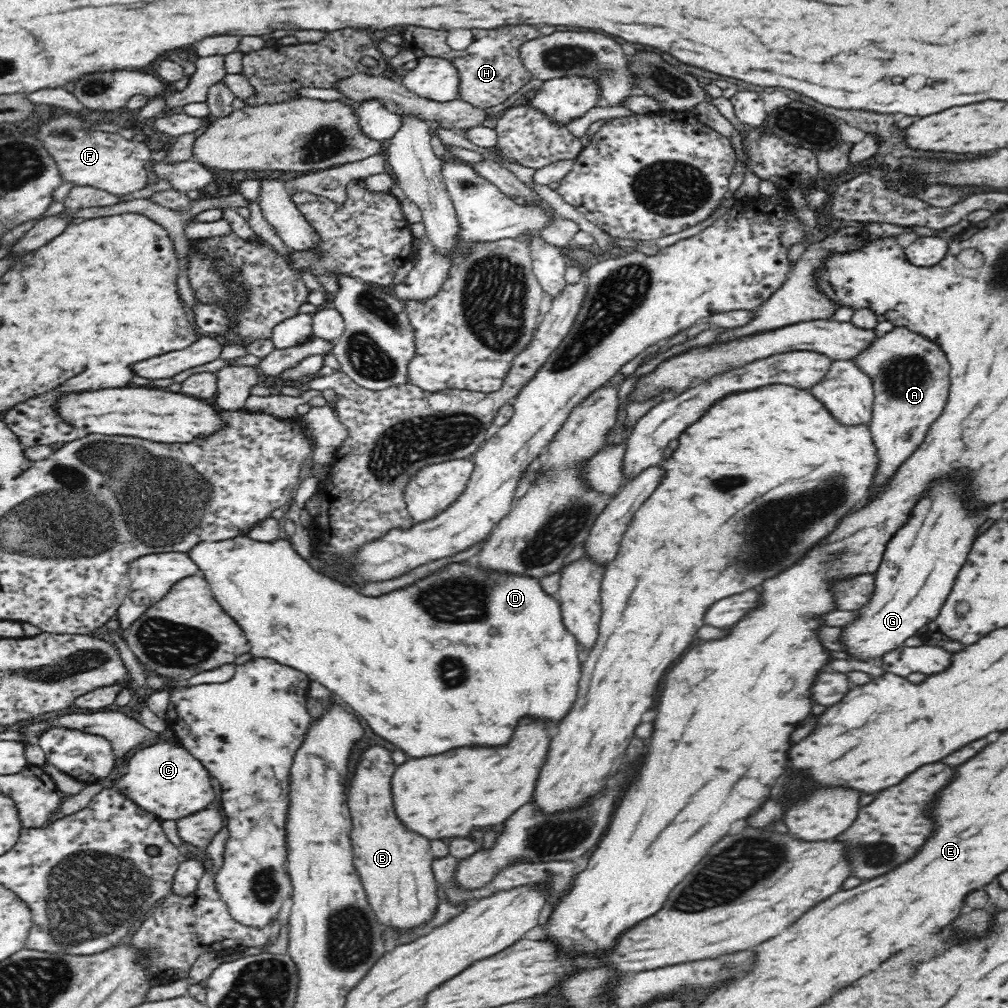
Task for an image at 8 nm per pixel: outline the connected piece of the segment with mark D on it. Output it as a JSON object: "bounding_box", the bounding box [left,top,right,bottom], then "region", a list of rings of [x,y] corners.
{"bounding_box":[186,535,553,758],"region":[[[244,535],[226,538],[226,540],[214,540],[214,542],[200,540],[186,552],[186,555],[194,561],[200,574],[204,574],[204,578],[208,580],[214,598],[242,626],[248,642],[252,644],[252,656],[274,659],[284,666],[290,666],[306,674],[311,681],[322,684],[333,694],[338,695],[349,710],[363,716],[373,732],[386,738],[394,746],[402,748],[408,756],[424,758],[424,756],[448,752],[452,748],[474,746],[474,744],[500,746],[510,740],[522,716],[534,716],[534,618],[538,618],[538,602],[552,602],[553,597],[544,592],[539,578],[515,572],[503,572],[503,570],[490,570],[464,560],[464,562],[450,562],[404,588],[396,588],[392,592],[380,594],[378,598],[368,598],[364,594],[358,594],[352,586],[344,586],[343,583],[334,582],[326,575],[318,574],[308,561],[298,555],[290,538],[258,542]]]}

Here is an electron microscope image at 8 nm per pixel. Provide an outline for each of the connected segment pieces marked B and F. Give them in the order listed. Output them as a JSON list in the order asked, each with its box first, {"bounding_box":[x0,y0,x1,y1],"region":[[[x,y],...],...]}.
[{"bounding_box":[346,748,438,932],"region":[[[365,748],[355,769],[346,792],[346,804],[352,814],[349,835],[356,872],[372,910],[383,925],[393,926],[400,932],[418,928],[434,916],[438,906],[437,880],[432,872],[435,856],[430,840],[406,830],[394,814],[390,780],[396,764],[386,748]]]},{"bounding_box":[37,113,154,197],"region":[[[67,113],[59,118],[48,120],[41,126],[37,137],[58,163],[60,174],[66,182],[74,182],[78,186],[90,185],[116,197],[125,197],[148,186],[154,177],[149,168],[153,162],[153,150],[146,147],[144,143],[126,140],[117,133],[86,131],[86,122],[82,122],[82,118],[78,119],[78,116],[74,117],[74,113]]]}]

